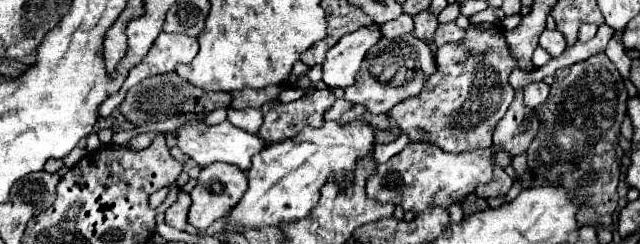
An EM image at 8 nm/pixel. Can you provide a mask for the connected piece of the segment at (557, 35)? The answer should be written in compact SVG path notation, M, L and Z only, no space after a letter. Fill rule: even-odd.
M544 29L544 33L540 35L540 47L546 49L552 57L560 57L562 51L566 49L566 41L564 41L564 37L562 37L560 31Z

